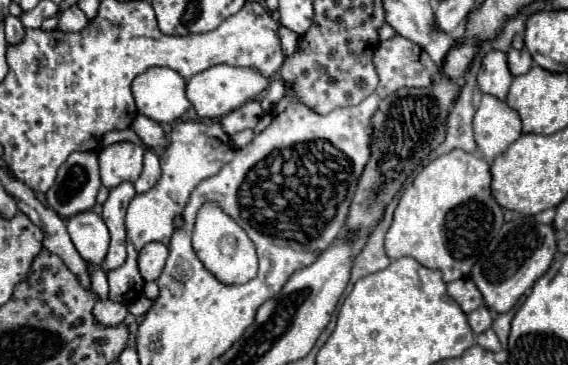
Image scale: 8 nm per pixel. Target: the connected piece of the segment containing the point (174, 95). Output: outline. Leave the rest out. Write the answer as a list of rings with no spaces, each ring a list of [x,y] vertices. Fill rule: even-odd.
[[[150,68],[132,82],[138,112],[168,124],[186,114],[192,106],[186,98],[186,78],[172,68]]]

